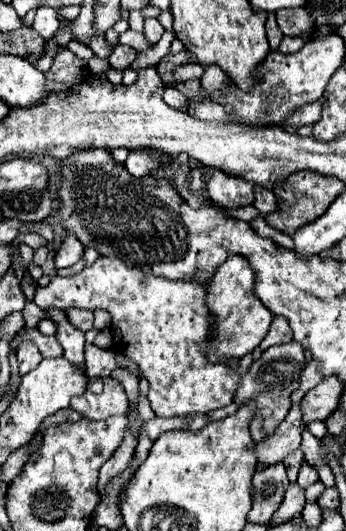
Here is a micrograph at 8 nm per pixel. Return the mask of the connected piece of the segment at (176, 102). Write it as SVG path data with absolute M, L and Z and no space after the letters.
M166 87L163 93L164 101L171 107L186 111L188 107L187 98L173 87Z

